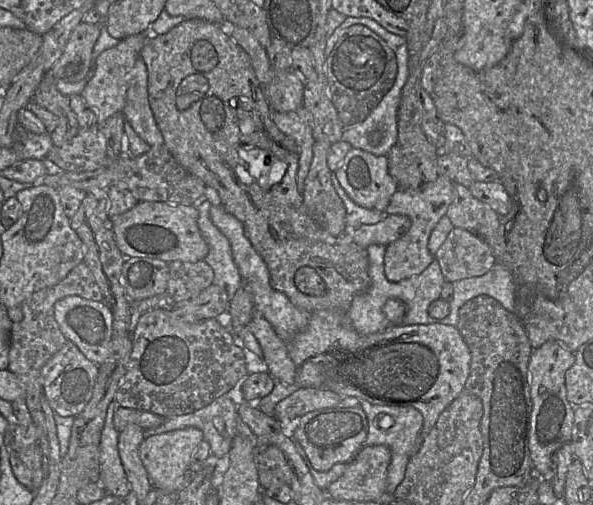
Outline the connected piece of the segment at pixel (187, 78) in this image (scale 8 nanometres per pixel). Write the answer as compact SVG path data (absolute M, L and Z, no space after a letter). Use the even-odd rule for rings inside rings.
M186 18L165 34L150 34L148 31L148 38L141 50L140 56L144 60L148 71L149 105L156 124L162 133L164 145L187 172L200 179L206 187L214 188L220 195L221 204L224 209L243 224L246 236L268 267L271 287L274 290L284 293L294 306L309 314L325 309L347 312L354 297L365 292L370 287L367 249L353 242L352 238L348 236L348 231L343 236L329 238L306 213L303 197L297 186L297 173L293 173L291 166L287 166L285 162L287 156L290 156L291 153L295 153L298 156L297 150L294 149L291 151L288 145L276 137L276 135L282 135L284 133L280 131L272 120L272 108L256 78L248 54L230 35L223 32L218 24L199 18ZM274 148L282 148L287 155L274 152Z

